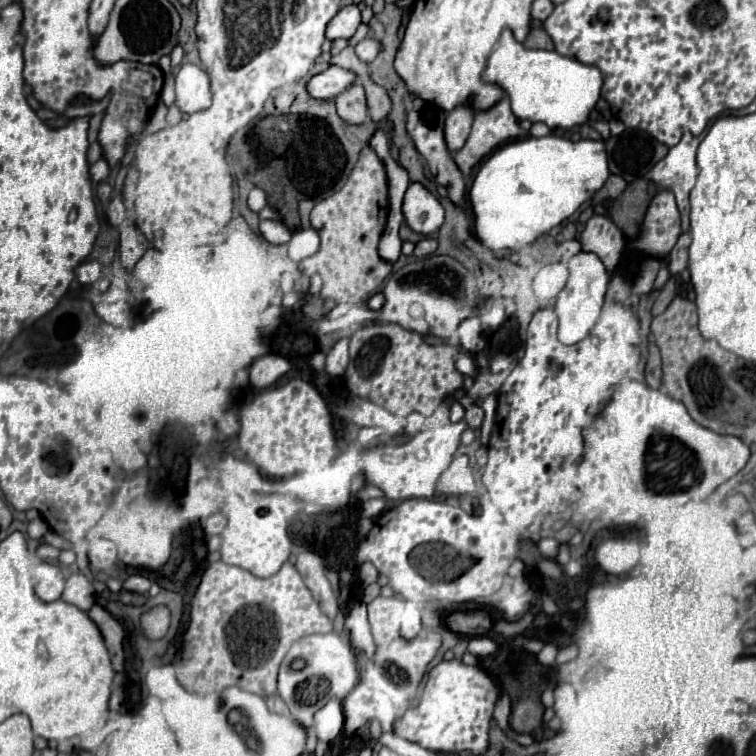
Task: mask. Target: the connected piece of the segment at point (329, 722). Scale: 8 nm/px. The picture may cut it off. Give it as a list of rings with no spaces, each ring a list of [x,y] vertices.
[[[332,698],[324,708],[320,708],[314,714],[314,730],[318,734],[318,740],[332,742],[338,738],[344,730],[344,710],[342,700]]]

